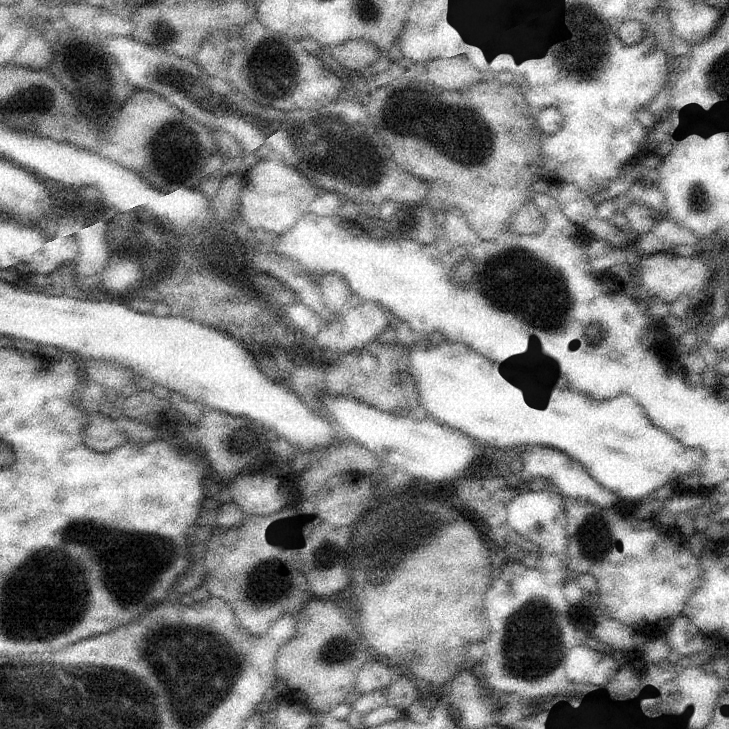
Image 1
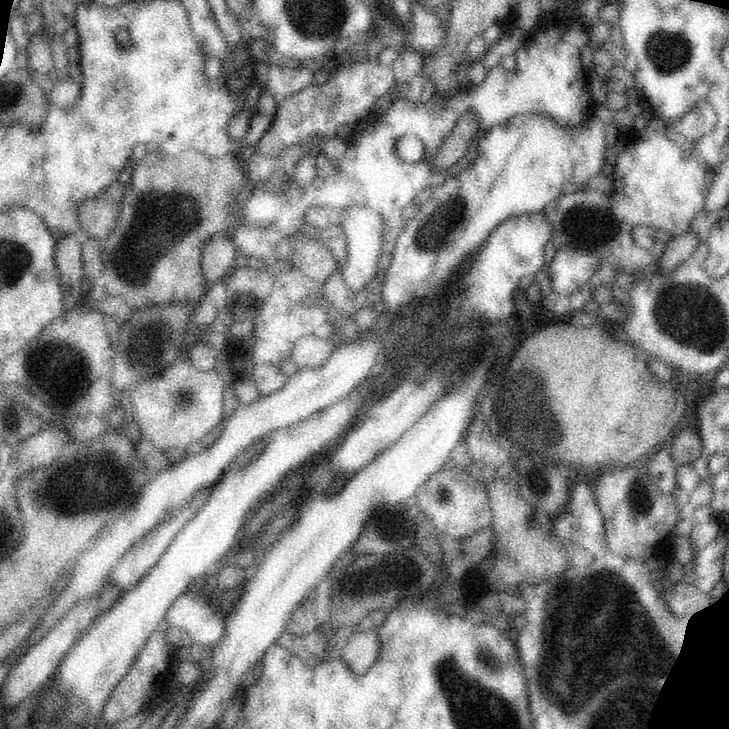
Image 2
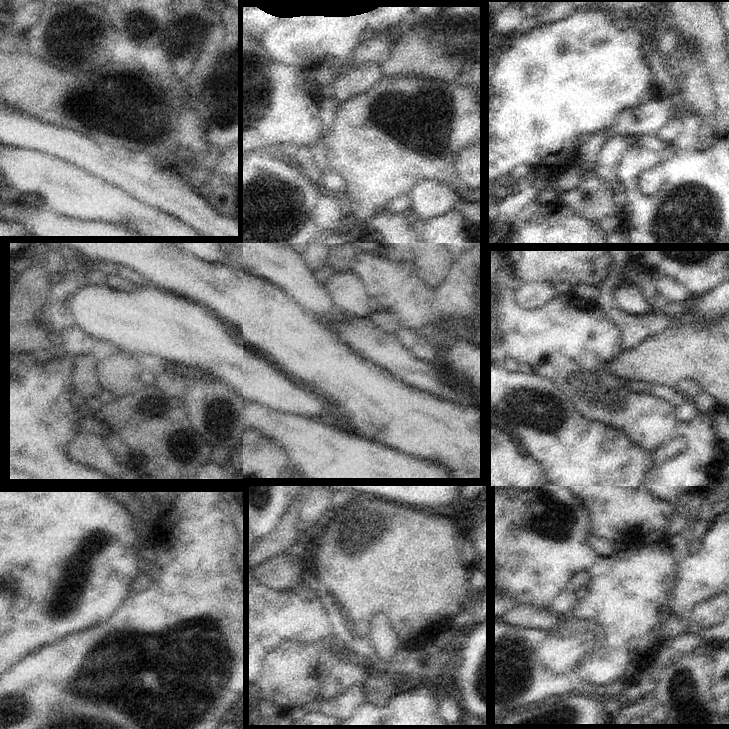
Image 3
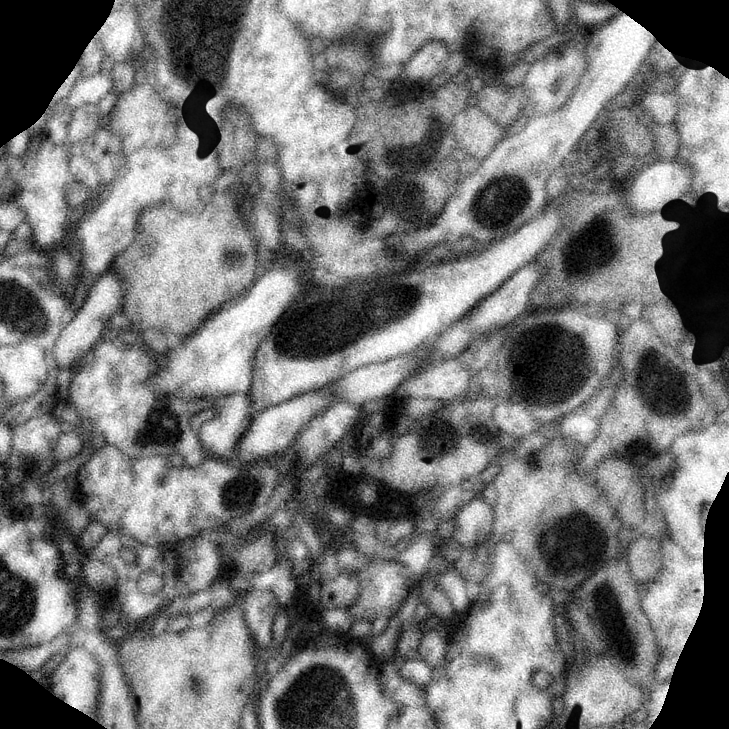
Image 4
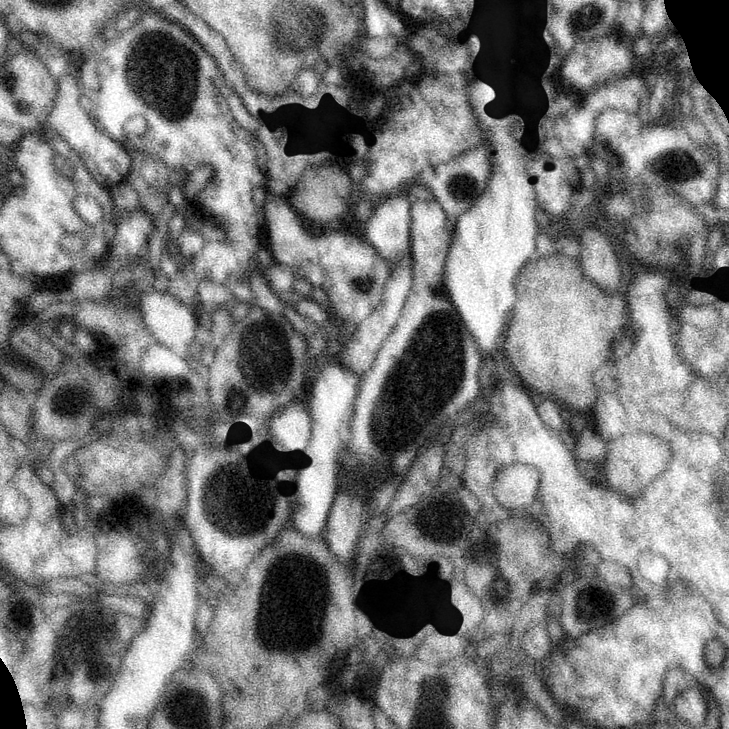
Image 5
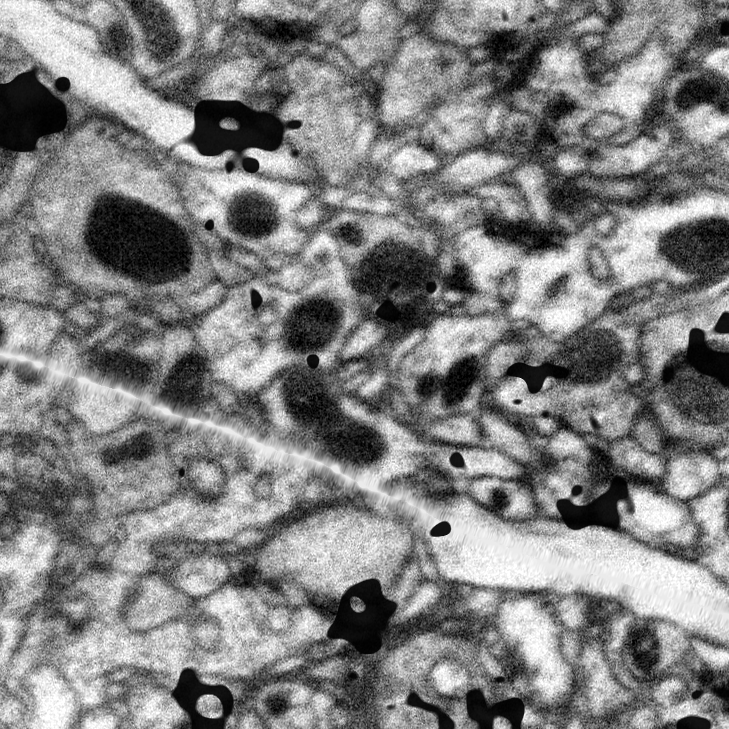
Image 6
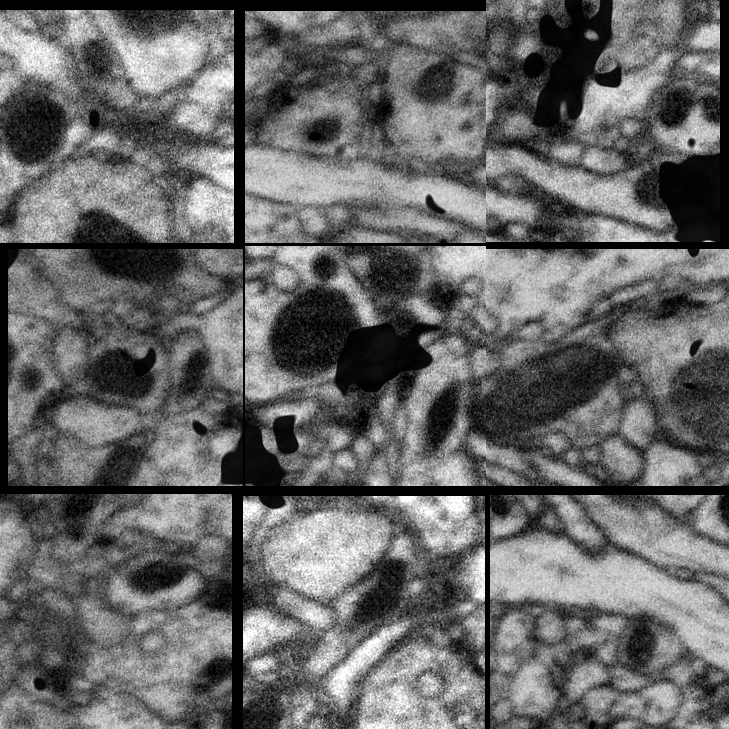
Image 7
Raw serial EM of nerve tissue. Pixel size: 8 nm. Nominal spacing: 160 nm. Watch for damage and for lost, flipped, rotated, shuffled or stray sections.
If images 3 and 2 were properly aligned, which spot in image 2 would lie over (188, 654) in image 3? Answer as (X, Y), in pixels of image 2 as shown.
(582, 618)

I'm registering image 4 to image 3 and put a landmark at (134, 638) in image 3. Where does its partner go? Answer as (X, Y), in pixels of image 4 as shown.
(248, 31)

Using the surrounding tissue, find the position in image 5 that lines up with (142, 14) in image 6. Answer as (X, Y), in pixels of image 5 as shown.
(79, 662)

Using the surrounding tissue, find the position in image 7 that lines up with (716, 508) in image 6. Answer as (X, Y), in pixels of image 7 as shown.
(724, 517)

